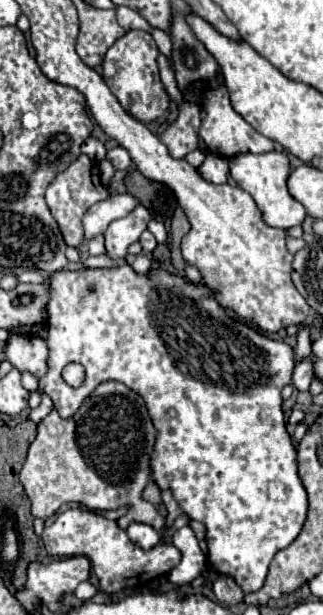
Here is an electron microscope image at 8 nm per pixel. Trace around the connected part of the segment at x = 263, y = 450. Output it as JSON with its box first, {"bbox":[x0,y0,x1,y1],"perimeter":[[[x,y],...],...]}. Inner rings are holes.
{"bbox":[39,264,307,594],"perimeter":[[[129,264],[123,266],[115,266],[115,268],[89,268],[85,272],[55,272],[51,276],[51,302],[49,302],[49,336],[47,336],[47,344],[49,344],[49,372],[45,374],[45,378],[39,380],[39,388],[41,392],[45,392],[53,404],[55,410],[59,412],[59,416],[63,418],[71,418],[79,406],[83,404],[83,400],[101,384],[107,380],[117,380],[121,384],[125,384],[127,388],[131,388],[133,392],[137,392],[143,400],[145,406],[149,410],[149,416],[153,420],[153,426],[157,430],[155,436],[155,446],[151,452],[151,460],[149,460],[149,468],[151,468],[151,478],[157,482],[157,486],[161,490],[171,490],[173,498],[179,502],[181,510],[191,518],[191,520],[199,520],[205,524],[207,528],[207,560],[209,564],[219,572],[219,574],[227,574],[231,578],[235,578],[235,582],[243,588],[245,594],[249,592],[257,592],[267,578],[267,568],[273,560],[273,556],[287,548],[301,532],[305,520],[307,520],[307,492],[303,488],[303,482],[297,474],[297,454],[291,442],[291,436],[285,428],[285,416],[283,416],[283,398],[281,398],[281,390],[283,386],[291,384],[291,376],[293,376],[293,368],[295,368],[295,352],[287,342],[279,342],[279,340],[271,340],[267,336],[263,336],[261,332],[257,332],[255,328],[247,326],[245,322],[231,318],[227,314],[227,310],[215,300],[215,292],[211,292],[211,288],[207,288],[205,284],[195,284],[189,282],[185,276],[179,274],[169,274],[161,268],[151,268],[149,274],[137,274]],[[67,364],[81,364],[87,372],[87,378],[83,380],[83,384],[79,388],[69,386],[63,378],[61,372]]]}

